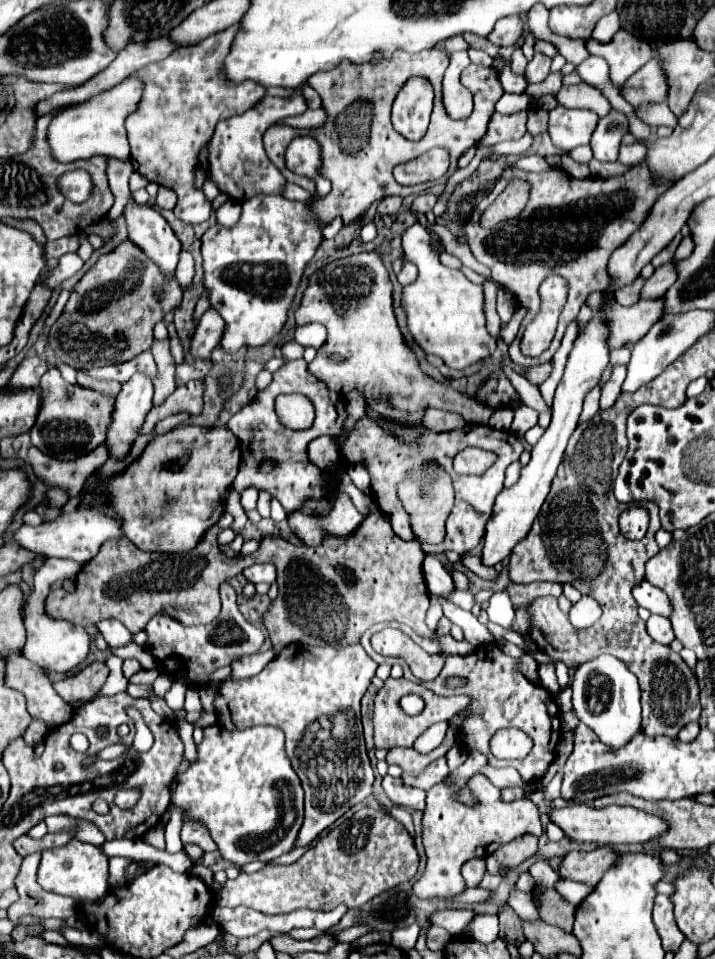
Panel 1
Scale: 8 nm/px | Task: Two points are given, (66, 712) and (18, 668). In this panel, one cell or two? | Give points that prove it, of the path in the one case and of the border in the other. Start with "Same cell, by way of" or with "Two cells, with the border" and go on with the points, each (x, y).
Same cell, by way of (42, 688)

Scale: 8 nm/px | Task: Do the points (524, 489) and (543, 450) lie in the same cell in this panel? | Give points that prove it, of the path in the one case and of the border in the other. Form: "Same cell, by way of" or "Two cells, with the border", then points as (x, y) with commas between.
Same cell, by way of (538, 470)

